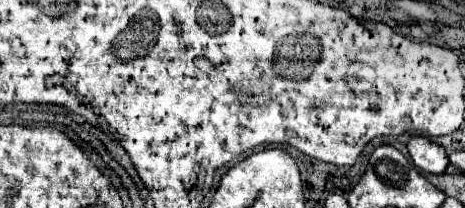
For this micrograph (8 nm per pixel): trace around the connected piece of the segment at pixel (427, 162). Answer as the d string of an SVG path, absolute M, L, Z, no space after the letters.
M411 137L407 143L413 163L427 173L445 173L447 153L441 145L429 141L427 137Z

